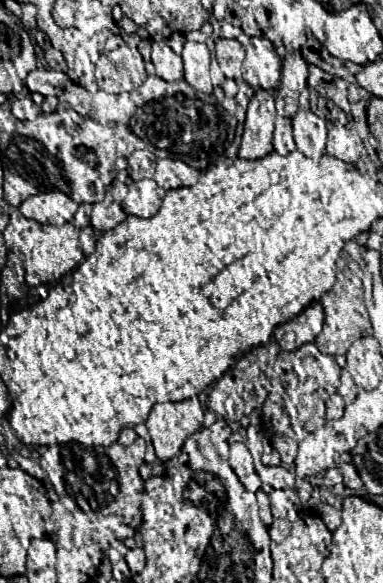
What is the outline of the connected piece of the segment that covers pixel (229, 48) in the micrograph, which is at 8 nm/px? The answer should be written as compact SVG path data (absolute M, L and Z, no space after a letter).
M217 38L215 40L215 52L217 52L217 64L221 72L227 78L233 78L235 82L241 80L241 66L245 60L245 50L237 40Z

